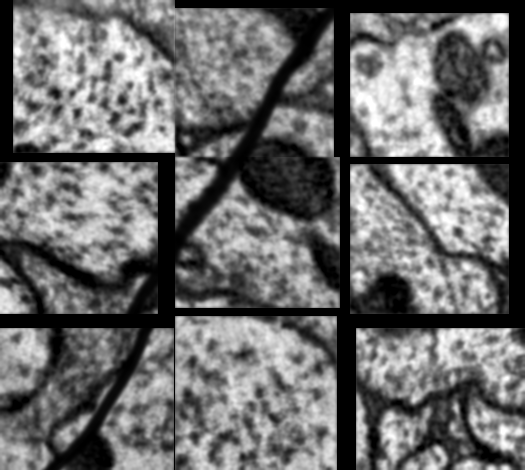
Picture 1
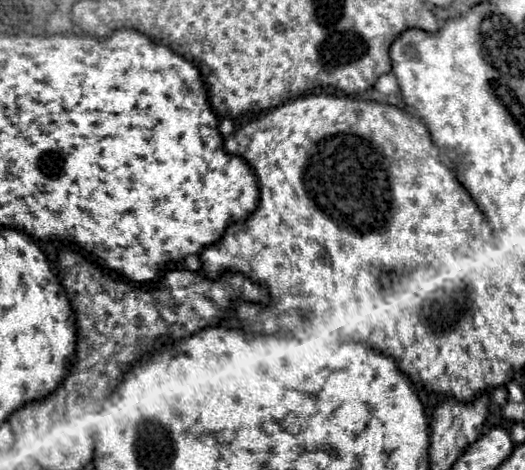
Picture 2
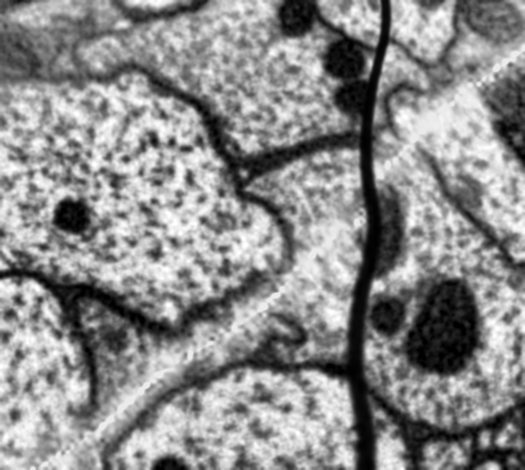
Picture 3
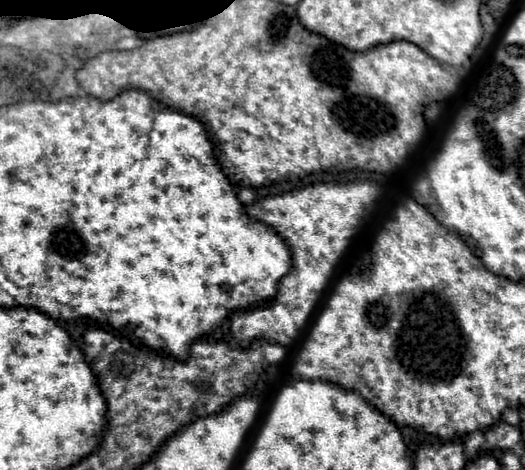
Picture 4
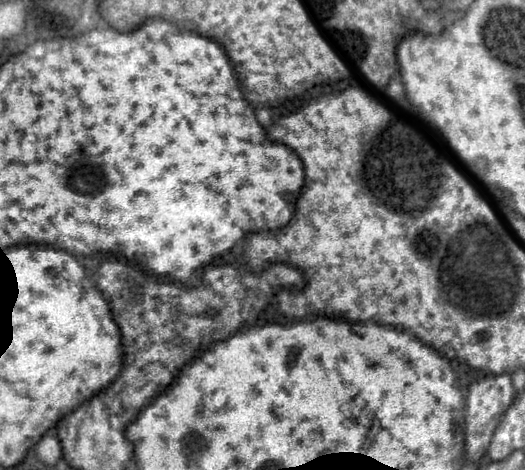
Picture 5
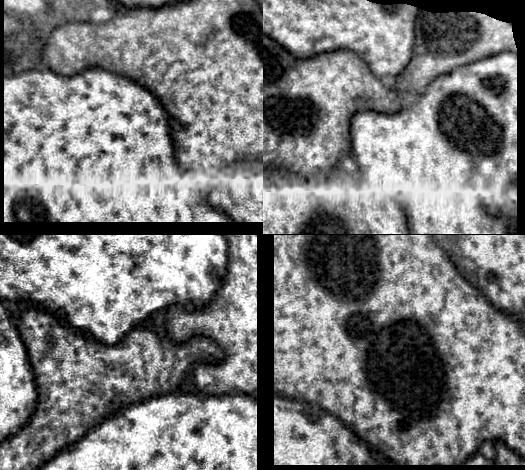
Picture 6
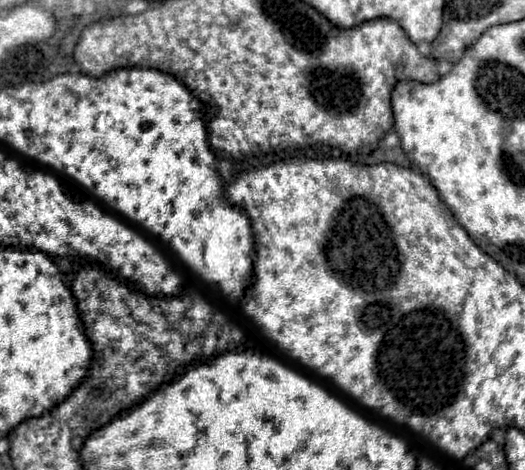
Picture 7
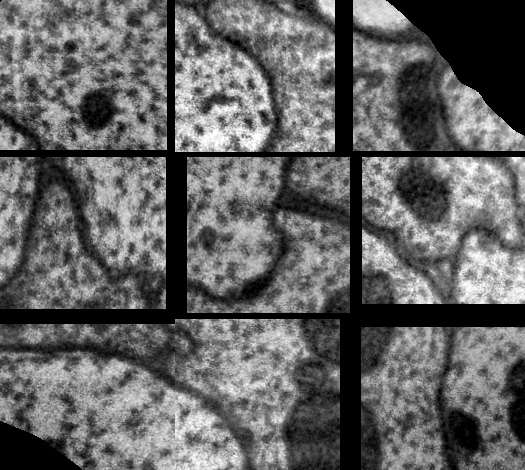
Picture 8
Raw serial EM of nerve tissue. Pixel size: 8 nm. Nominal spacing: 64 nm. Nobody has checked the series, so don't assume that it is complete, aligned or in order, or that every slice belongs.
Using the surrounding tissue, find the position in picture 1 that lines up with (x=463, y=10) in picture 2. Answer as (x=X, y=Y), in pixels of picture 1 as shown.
(x=426, y=32)

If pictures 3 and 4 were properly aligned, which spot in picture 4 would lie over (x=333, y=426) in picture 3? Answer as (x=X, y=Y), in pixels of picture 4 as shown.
(x=278, y=428)

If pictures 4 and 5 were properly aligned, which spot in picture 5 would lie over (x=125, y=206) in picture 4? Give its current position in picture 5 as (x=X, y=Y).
(x=143, y=133)

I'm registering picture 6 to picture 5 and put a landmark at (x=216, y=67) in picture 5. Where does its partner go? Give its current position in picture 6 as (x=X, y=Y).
(x=148, y=118)

